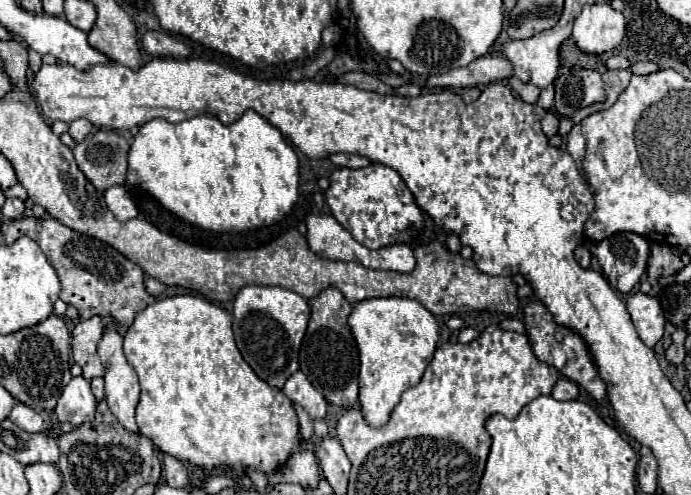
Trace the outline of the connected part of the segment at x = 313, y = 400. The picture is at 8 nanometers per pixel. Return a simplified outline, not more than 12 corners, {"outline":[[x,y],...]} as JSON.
{"outline":[[302,371],[284,383],[284,395],[312,419],[326,417],[326,399]]}

